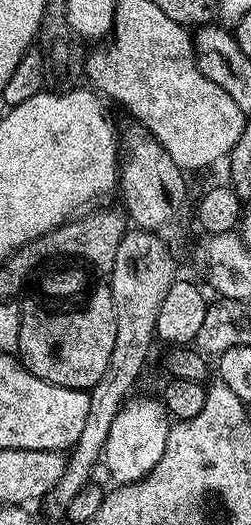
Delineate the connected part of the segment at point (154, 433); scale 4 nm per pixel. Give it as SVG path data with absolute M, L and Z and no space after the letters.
M137 399L126 402L121 412L111 421L111 433L107 433L103 452L103 467L109 470L114 484L140 484L149 475L163 456L163 445L167 443L167 435L171 423L167 418L164 402L153 399Z

